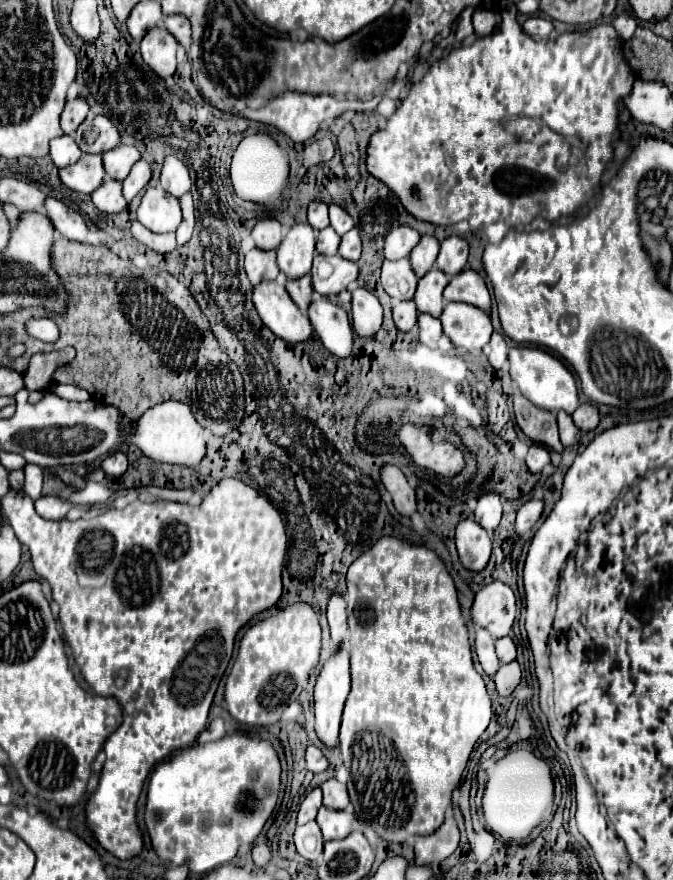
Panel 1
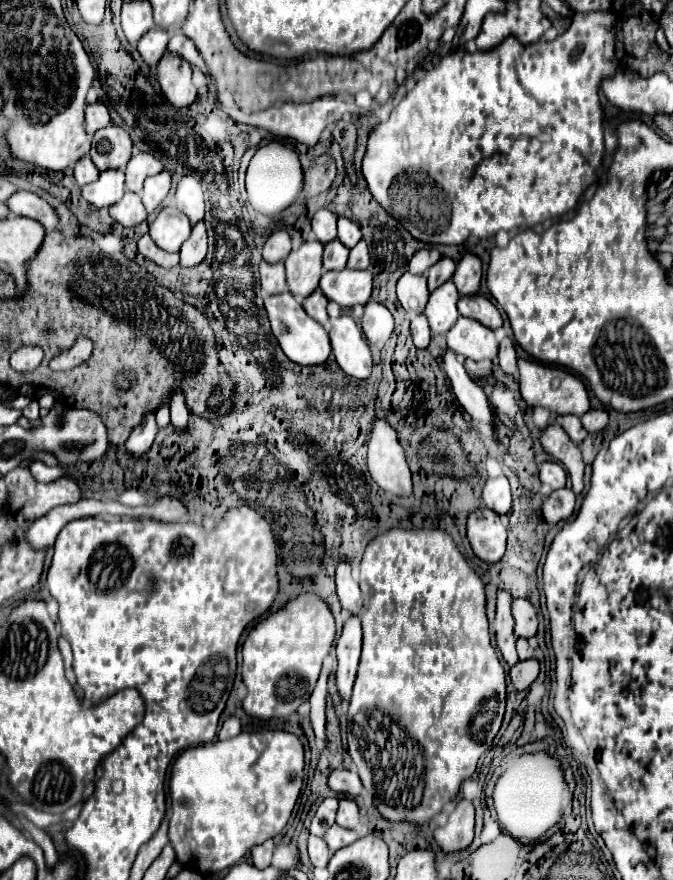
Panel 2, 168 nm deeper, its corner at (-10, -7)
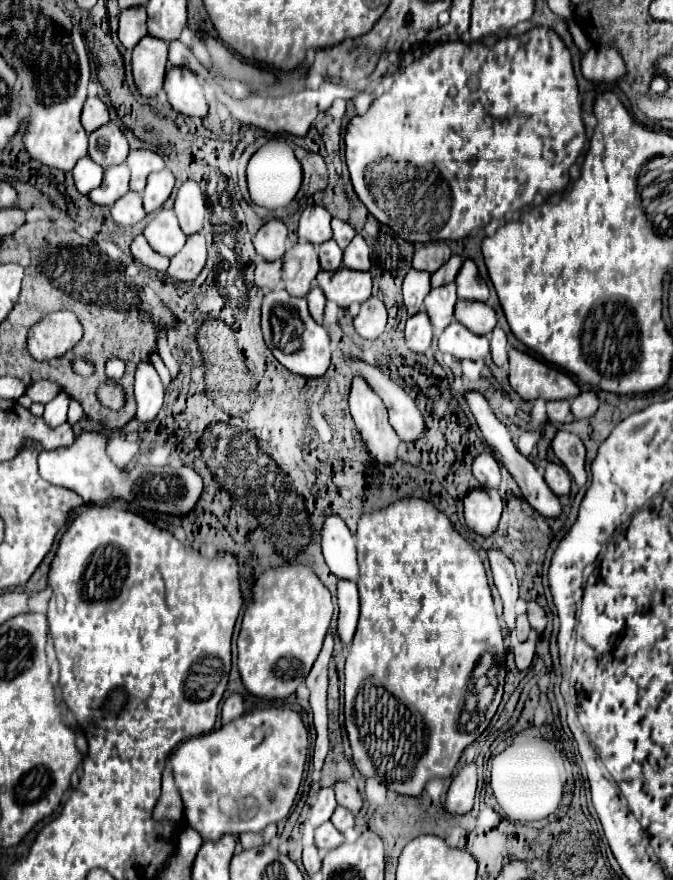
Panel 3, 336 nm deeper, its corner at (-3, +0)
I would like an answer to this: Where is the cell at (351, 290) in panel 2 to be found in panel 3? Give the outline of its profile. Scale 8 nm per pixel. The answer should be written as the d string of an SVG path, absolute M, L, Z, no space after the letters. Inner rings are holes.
M349 268L319 272L317 284L325 292L325 298L337 302L341 308L349 308L353 302L361 304L371 296L369 272L351 272Z

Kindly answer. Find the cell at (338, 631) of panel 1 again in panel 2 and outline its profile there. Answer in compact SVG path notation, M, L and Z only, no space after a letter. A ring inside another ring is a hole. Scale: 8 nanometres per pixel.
M342 561L336 569L336 591L346 615L358 615L362 609L362 595L358 589L358 581L354 577L352 565Z

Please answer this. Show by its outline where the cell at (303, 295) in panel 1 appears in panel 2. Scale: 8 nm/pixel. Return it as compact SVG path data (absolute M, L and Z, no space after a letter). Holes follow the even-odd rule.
M316 289L312 295L308 295L306 299L304 299L304 311L312 317L312 319L316 319L318 323L326 323L326 319L328 319L328 313L326 313L326 305L328 305L328 299L324 297L324 293L320 291L320 289Z

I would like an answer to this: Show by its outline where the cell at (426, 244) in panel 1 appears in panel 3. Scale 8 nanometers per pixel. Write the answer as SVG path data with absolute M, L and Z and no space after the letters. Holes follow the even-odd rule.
M451 256L447 264L443 264L437 272L431 274L431 286L443 286L443 284L449 284L455 280L459 268L463 264L463 258L461 256Z

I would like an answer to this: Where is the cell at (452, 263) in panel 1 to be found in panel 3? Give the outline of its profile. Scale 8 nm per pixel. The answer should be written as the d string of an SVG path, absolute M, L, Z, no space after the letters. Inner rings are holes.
M465 260L457 278L457 296L459 300L475 300L475 302L487 302L489 300L489 288L479 276L479 270L473 260Z

